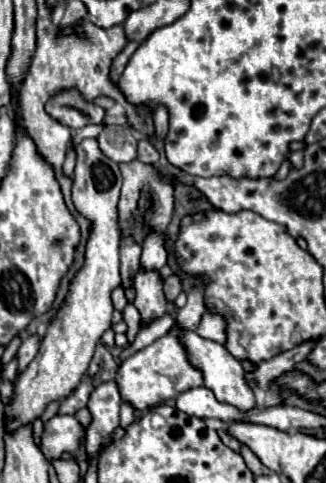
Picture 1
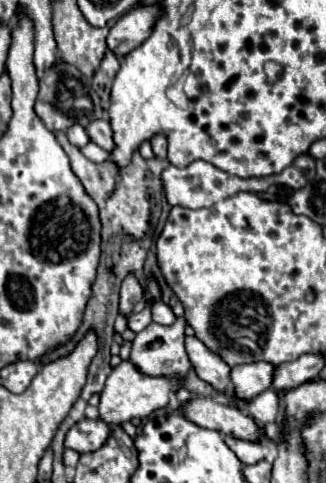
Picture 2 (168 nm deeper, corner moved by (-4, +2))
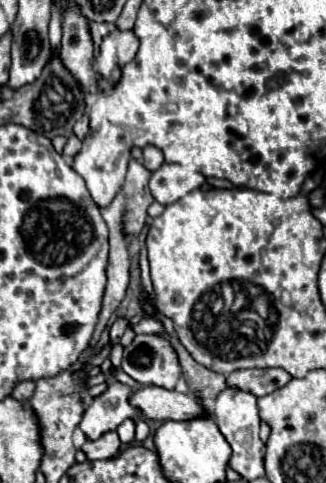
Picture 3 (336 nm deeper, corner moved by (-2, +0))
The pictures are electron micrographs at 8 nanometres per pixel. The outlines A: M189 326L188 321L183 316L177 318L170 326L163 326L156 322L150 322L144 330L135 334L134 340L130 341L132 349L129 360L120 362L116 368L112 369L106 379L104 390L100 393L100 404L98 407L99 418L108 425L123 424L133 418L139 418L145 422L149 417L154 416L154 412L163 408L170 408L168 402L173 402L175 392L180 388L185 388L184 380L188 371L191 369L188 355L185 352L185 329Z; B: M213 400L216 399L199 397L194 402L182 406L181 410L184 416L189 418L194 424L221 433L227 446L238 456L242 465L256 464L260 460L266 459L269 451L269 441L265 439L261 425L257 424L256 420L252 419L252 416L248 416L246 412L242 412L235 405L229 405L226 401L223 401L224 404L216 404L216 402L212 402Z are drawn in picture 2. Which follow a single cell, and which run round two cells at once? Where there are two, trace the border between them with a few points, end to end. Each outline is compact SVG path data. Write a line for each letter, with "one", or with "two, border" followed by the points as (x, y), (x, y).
A: two, border (129, 360), (146, 374), (179, 374), (185, 376)
B: two, border (224, 437), (230, 435), (252, 442), (264, 439)

